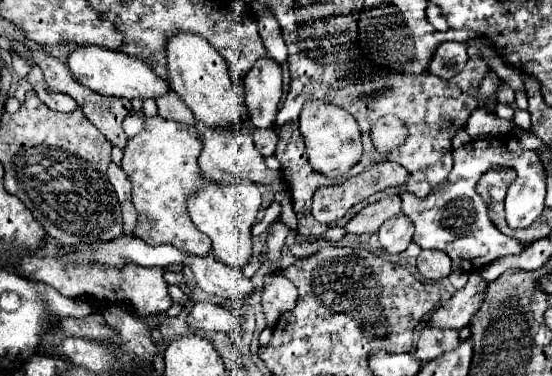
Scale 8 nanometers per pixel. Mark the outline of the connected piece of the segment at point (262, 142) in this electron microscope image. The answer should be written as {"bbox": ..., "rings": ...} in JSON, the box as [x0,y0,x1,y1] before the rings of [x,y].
{"bbox":[254,129,278,157],"rings":[[[254,129],[254,145],[262,157],[274,155],[276,143],[278,143],[278,135],[274,133],[274,129]]]}

